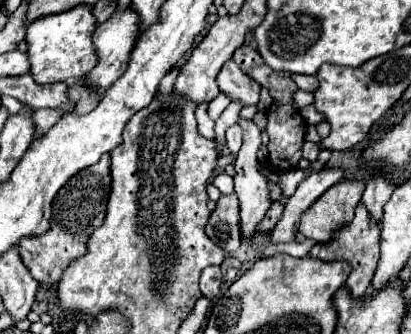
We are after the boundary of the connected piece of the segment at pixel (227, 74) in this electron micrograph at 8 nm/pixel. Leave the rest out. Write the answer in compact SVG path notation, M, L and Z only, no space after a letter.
M228 60L222 66L218 74L218 86L220 86L220 92L226 94L230 100L238 100L244 106L258 104L260 84L252 80L246 72L242 72L242 68L234 60Z

